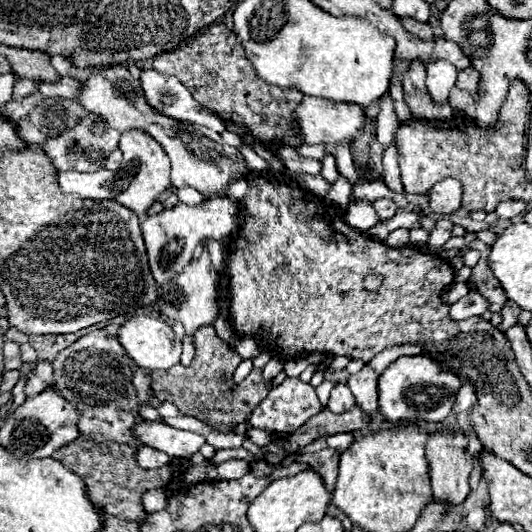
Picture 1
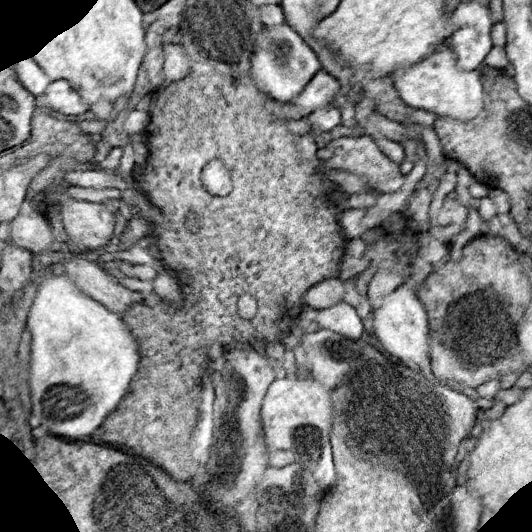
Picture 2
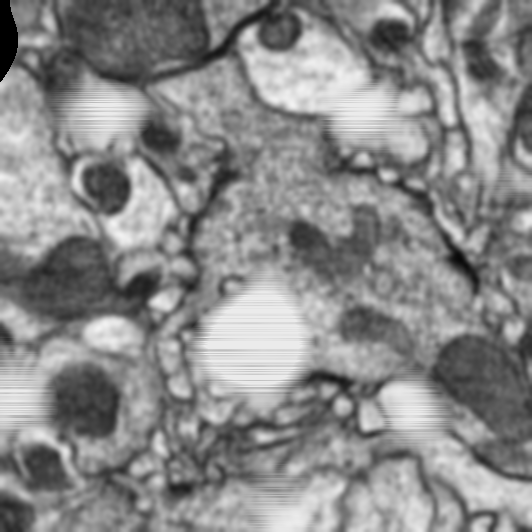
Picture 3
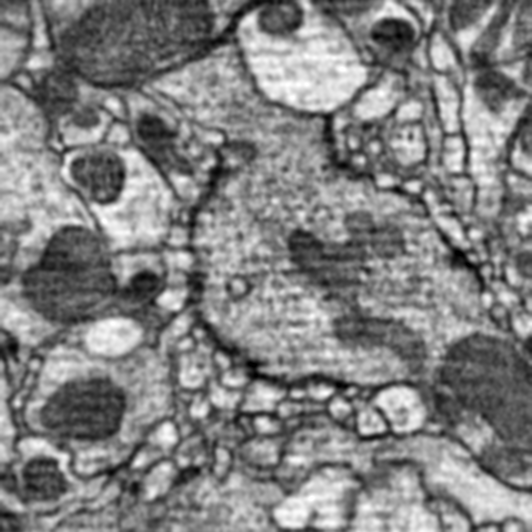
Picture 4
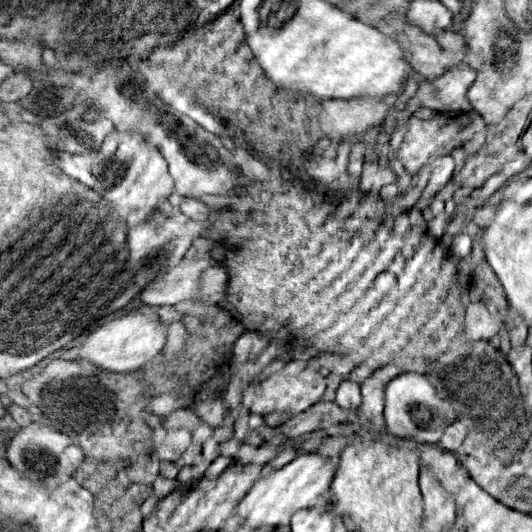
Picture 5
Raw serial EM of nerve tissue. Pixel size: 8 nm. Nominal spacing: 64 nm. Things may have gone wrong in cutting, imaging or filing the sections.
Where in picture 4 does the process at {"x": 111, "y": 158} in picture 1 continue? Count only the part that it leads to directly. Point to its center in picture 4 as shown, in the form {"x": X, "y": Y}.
{"x": 119, "y": 134}

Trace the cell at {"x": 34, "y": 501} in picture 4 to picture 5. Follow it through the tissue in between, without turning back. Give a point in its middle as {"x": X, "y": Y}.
{"x": 46, "y": 455}

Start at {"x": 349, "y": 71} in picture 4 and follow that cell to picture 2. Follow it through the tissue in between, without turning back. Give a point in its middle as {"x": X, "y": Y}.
{"x": 83, "y": 354}

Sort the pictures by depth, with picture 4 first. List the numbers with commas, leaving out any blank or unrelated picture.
4, 3, 2, 5, 1

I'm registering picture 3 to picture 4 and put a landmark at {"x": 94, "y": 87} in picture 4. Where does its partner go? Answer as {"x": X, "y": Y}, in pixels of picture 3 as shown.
{"x": 100, "y": 78}

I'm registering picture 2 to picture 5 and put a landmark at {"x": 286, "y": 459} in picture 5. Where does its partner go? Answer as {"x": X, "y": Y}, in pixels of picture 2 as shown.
{"x": 422, "y": 114}

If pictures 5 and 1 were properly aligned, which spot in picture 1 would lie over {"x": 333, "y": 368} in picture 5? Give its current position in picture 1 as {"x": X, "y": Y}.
{"x": 323, "y": 377}

